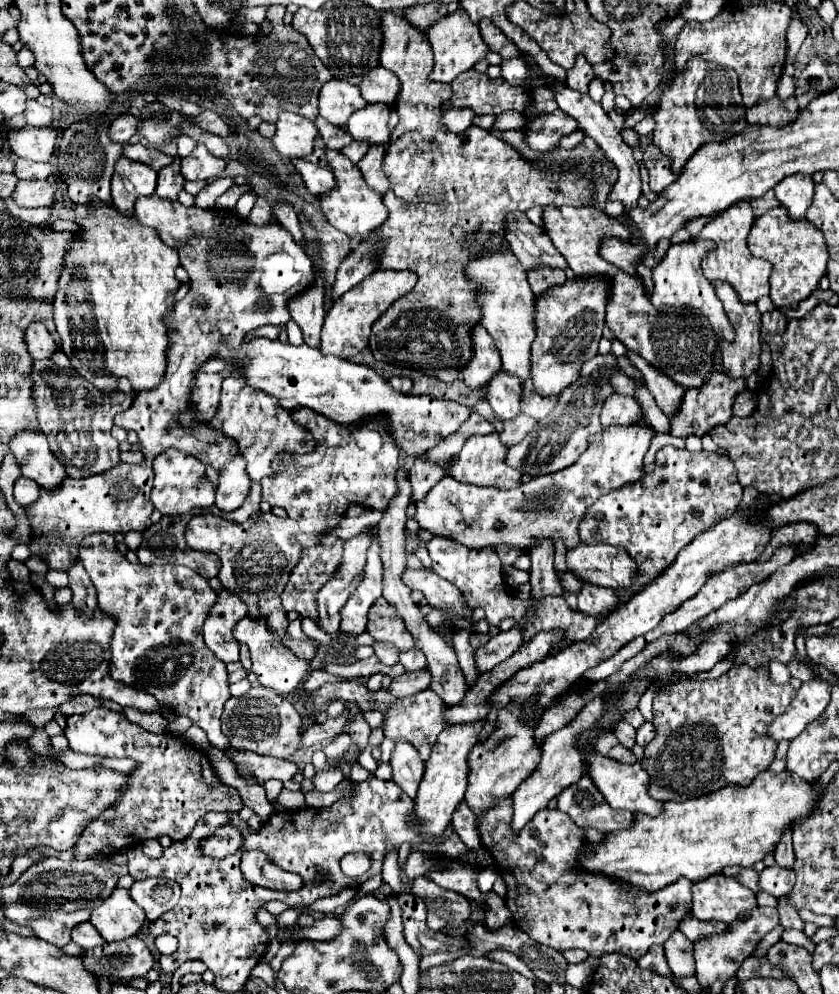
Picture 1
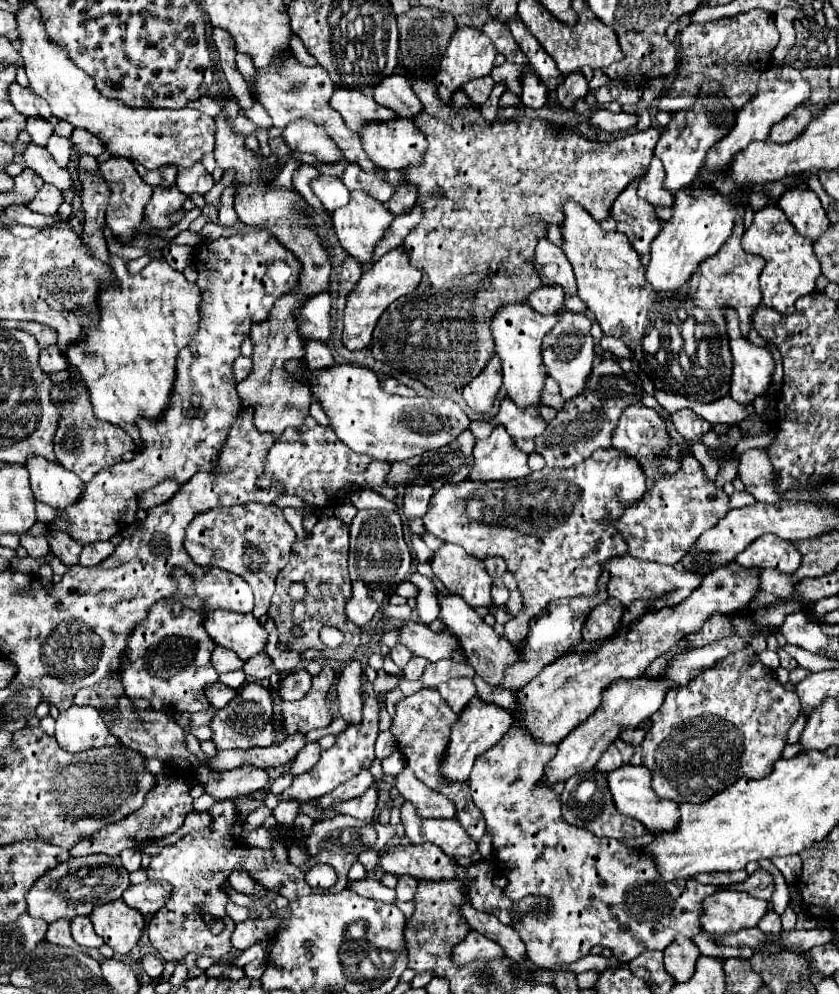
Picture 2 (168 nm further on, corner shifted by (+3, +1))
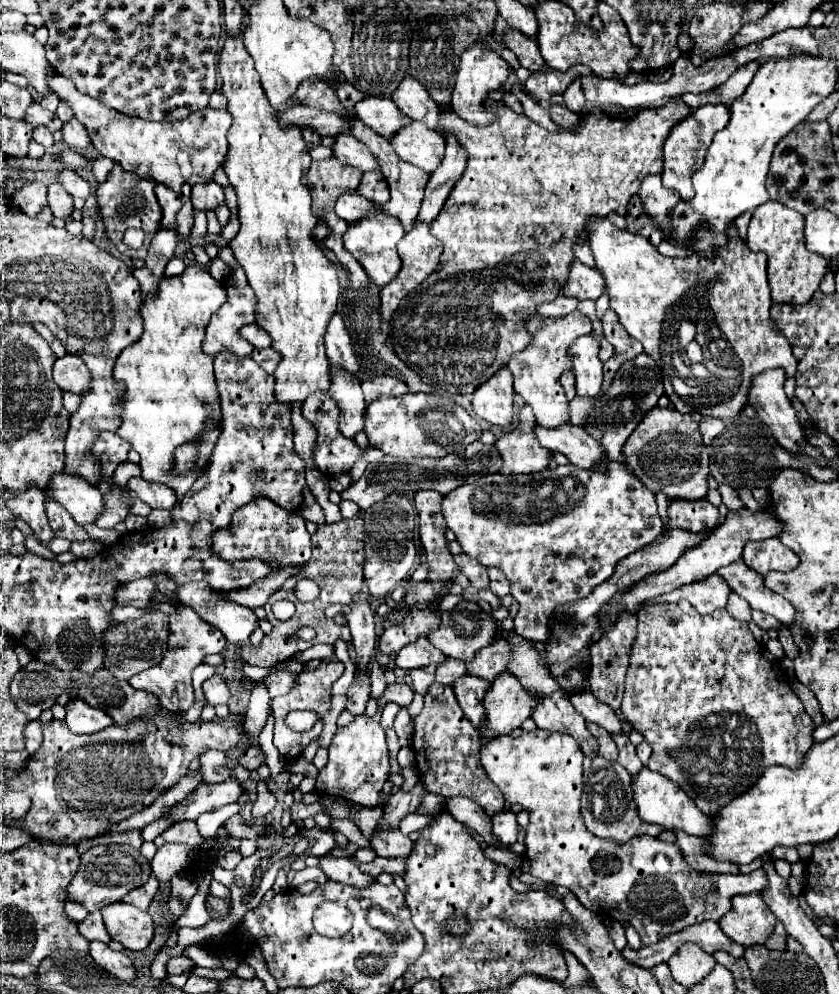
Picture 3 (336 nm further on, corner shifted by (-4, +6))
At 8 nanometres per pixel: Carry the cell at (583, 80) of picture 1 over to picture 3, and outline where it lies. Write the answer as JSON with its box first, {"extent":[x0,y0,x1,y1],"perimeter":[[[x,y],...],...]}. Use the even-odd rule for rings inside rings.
{"extent":[563,78,585,112],"perimeter":[[[575,78],[575,82],[569,84],[569,88],[563,94],[563,100],[565,100],[563,104],[573,112],[581,112],[585,108],[585,96],[583,96],[583,88],[581,88],[579,78]]]}

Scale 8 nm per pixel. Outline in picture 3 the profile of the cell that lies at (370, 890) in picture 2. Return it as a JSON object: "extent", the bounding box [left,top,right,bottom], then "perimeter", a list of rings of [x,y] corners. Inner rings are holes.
{"extent":[317,854,375,886],"perimeter":[[[325,854],[319,858],[319,864],[317,864],[323,874],[327,874],[329,880],[335,880],[335,882],[343,882],[343,884],[355,884],[355,886],[367,886],[371,882],[375,882],[373,876],[361,872],[351,860],[347,858],[335,858],[331,854]]]}

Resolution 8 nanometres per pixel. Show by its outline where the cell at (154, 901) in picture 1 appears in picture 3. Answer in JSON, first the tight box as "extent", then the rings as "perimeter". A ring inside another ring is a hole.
{"extent":[123,876,159,910],"perimeter":[[[151,876],[147,884],[135,888],[135,890],[131,890],[127,896],[123,896],[123,902],[131,904],[131,906],[135,906],[135,908],[139,908],[139,910],[147,910],[149,904],[151,904],[151,900],[155,898],[157,890],[159,890],[159,882],[157,882],[155,876]]]}

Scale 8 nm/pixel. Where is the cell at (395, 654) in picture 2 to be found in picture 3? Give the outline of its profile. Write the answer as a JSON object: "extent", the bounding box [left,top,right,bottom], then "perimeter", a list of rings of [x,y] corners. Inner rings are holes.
{"extent":[395,638,447,670],"perimeter":[[[417,638],[415,642],[407,644],[395,658],[395,664],[399,668],[405,670],[413,670],[413,668],[423,668],[429,664],[445,664],[447,656],[443,656],[443,652],[439,652],[427,638]]]}

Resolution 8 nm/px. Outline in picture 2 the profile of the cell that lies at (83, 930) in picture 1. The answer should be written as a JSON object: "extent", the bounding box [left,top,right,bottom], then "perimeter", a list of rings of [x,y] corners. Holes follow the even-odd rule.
{"extent":[70,917,104,947],"perimeter":[[[76,917],[70,923],[70,933],[72,933],[72,939],[82,947],[100,947],[100,945],[104,945],[104,941],[96,935],[96,931],[94,931],[88,917]]]}

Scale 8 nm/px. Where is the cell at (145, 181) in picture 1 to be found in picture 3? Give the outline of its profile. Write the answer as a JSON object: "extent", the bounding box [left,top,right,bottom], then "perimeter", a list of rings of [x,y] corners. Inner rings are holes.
{"extent":[97,164,161,260],"perimeter":[[[115,164],[115,168],[109,172],[107,180],[103,184],[99,184],[97,188],[97,202],[99,202],[99,210],[101,210],[101,218],[103,218],[103,224],[105,224],[105,232],[107,232],[107,238],[117,246],[117,250],[127,256],[127,258],[141,258],[145,260],[147,256],[147,246],[149,246],[149,240],[153,238],[153,234],[157,232],[159,228],[159,222],[161,222],[161,208],[159,208],[159,202],[157,202],[157,196],[153,192],[155,188],[155,182],[153,180],[141,180],[139,176],[135,176],[133,172],[127,172],[123,168],[119,168],[119,164]],[[127,228],[141,228],[145,234],[147,234],[147,240],[145,240],[145,246],[141,250],[131,250],[127,248],[121,240],[123,240],[123,234]]]}

